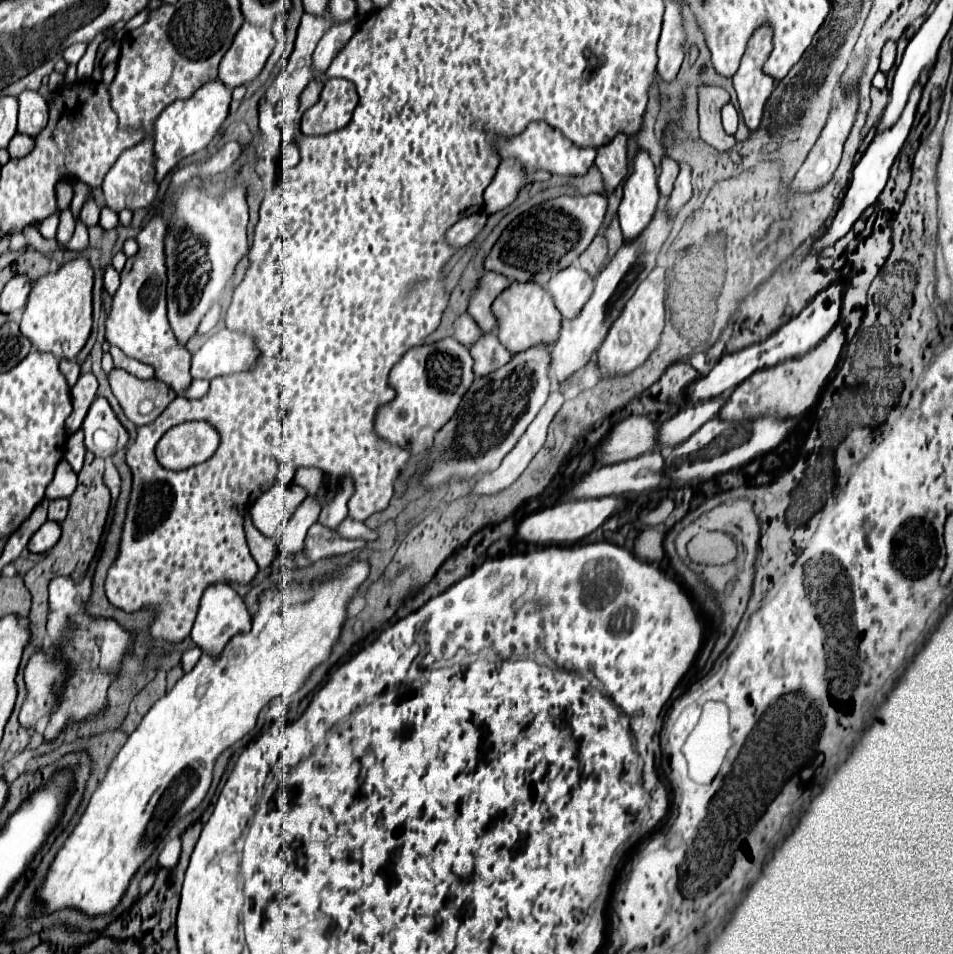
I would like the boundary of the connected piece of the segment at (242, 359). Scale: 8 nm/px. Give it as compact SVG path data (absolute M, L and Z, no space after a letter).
M223 328L197 350L191 362L191 376L213 380L215 376L251 370L258 356L253 336Z

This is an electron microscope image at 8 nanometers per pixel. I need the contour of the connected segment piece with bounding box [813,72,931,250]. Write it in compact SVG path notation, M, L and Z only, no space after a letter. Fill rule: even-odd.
M927 72L927 74L923 74L923 76L919 78L917 86L913 88L913 92L911 92L911 96L909 96L909 100L907 100L907 106L905 106L901 118L899 118L899 120L897 120L889 130L883 130L881 134L875 136L875 140L869 144L867 152L865 152L863 158L859 160L859 164L853 168L853 182L849 184L849 188L847 188L847 192L845 192L843 204L841 204L839 212L835 214L835 218L833 218L829 230L825 230L823 238L819 238L819 240L815 242L815 246L813 246L815 250L821 250L821 248L825 248L825 246L837 242L839 238L843 238L843 236L851 230L851 226L855 224L855 220L857 220L857 218L859 218L859 216L861 216L861 214L863 214L871 204L877 202L879 194L883 192L883 188L885 188L885 184L887 184L889 170L891 170L891 166L893 166L897 154L901 152L903 142L905 142L907 136L909 136L909 130L911 130L911 126L913 126L913 118L915 118L915 110L917 110L917 104L919 104L919 100L921 100L921 90L923 90L923 86L925 86L929 74L931 74L931 72Z

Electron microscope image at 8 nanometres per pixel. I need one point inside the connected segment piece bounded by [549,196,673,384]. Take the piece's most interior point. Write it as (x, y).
(580, 338)

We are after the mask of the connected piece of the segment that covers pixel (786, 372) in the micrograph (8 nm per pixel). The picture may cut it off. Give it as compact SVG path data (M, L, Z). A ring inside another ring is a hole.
M837 324L825 340L813 348L811 352L799 356L799 358L789 358L785 362L779 362L771 368L757 370L751 374L745 382L741 382L735 392L729 396L727 404L721 410L721 420L743 420L745 416L763 416L765 412L773 412L777 416L801 416L805 410L809 410L821 390L825 388L833 368L839 362L841 348L845 344L845 328ZM771 388L771 390L765 390Z

